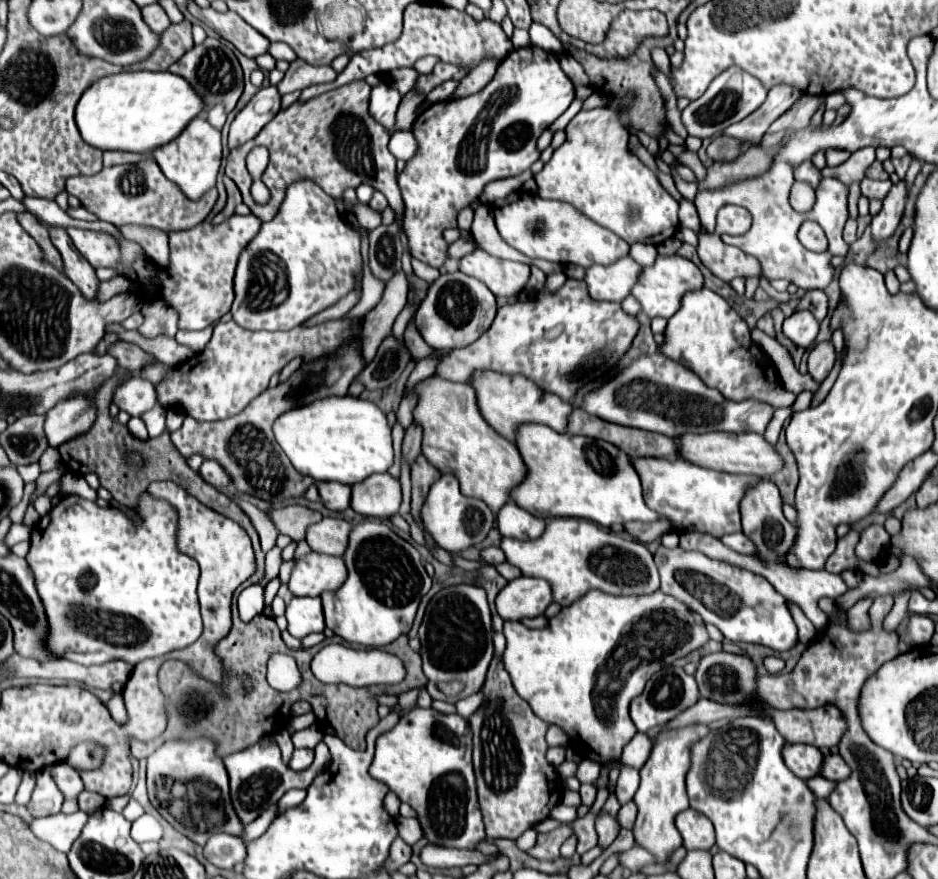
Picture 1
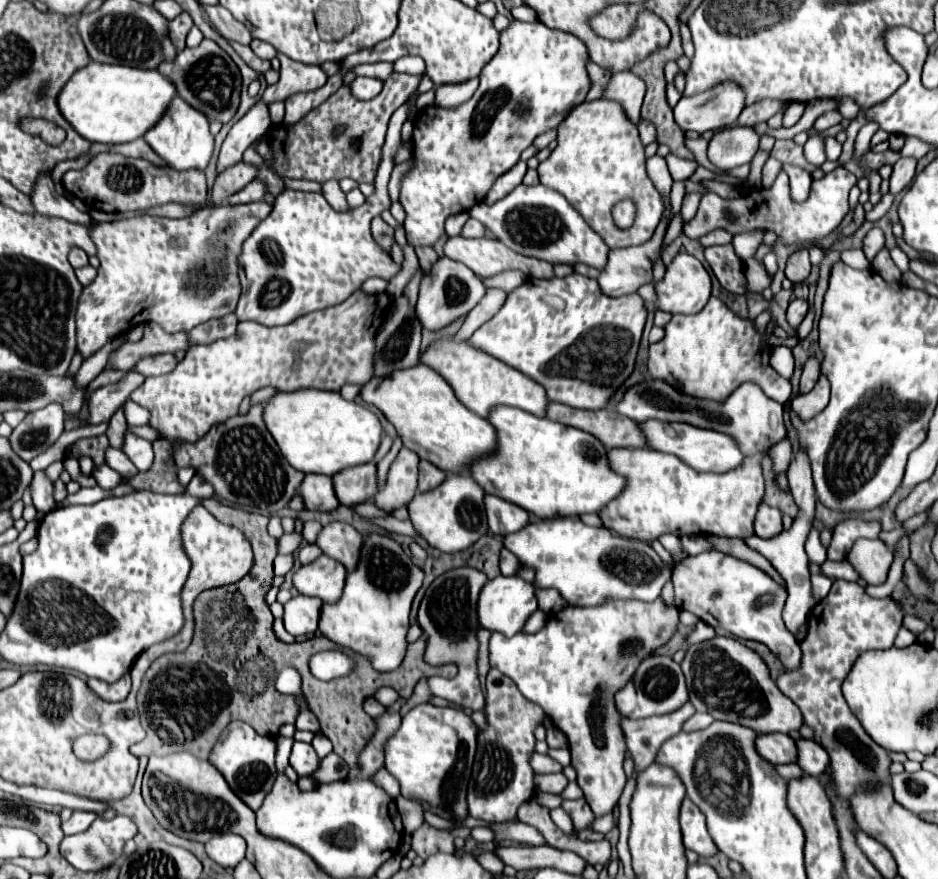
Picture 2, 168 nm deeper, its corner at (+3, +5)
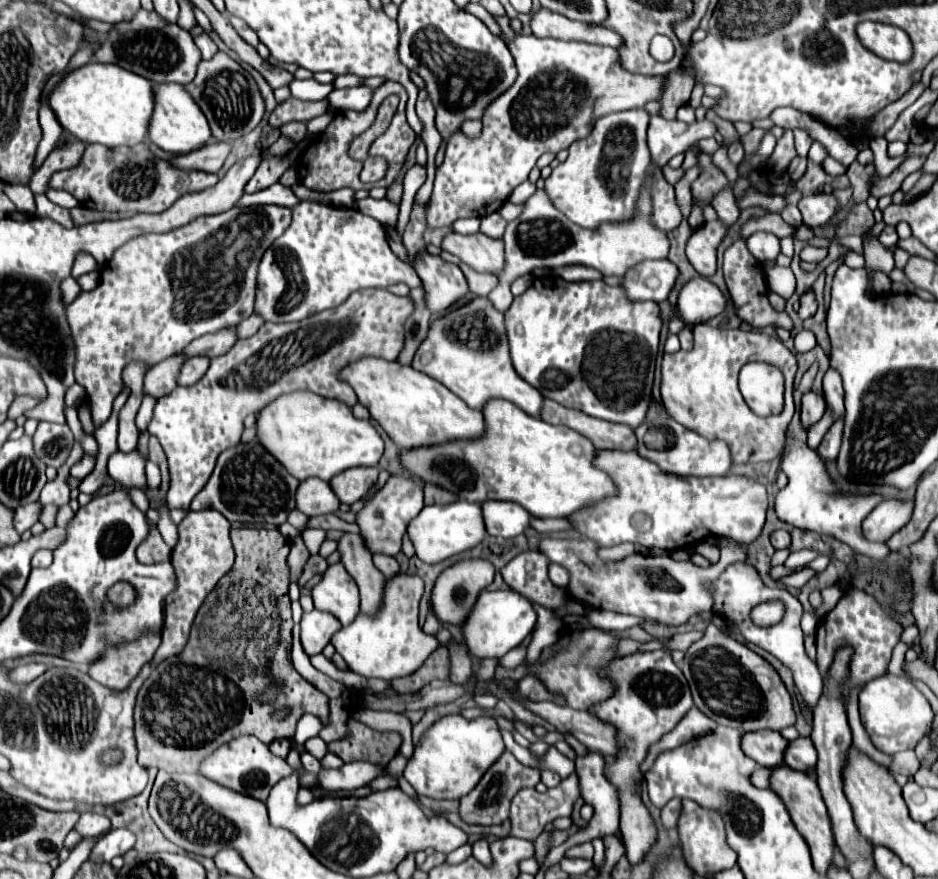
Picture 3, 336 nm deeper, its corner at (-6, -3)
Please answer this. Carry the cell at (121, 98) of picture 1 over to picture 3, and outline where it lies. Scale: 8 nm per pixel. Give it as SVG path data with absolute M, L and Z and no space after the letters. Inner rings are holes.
M91 61L65 73L49 91L47 103L65 131L83 143L101 143L105 147L137 145L147 137L147 125L153 111L151 83L117 65Z

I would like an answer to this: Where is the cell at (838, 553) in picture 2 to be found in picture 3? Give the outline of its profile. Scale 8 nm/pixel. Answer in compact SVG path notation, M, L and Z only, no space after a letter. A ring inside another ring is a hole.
M887 499L867 515L867 519L863 521L863 533L869 541L883 543L901 527L905 527L905 523L909 523L911 517L913 517L913 501Z

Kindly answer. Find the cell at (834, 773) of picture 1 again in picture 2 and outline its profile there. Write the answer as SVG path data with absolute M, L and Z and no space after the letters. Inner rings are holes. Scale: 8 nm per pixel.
M800 739L796 741L798 745L798 765L804 767L804 771L808 775L820 777L828 771L830 767L830 759L824 747L820 747L816 741L808 741L808 739Z

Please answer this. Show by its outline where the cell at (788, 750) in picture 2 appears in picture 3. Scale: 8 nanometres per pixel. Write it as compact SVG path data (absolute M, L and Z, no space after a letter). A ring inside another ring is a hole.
M749 731L743 733L741 747L745 755L755 759L763 767L775 767L783 763L783 751L787 747L787 739L783 739L775 731Z

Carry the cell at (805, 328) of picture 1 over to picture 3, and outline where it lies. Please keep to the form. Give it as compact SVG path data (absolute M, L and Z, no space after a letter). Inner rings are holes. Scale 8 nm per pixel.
M807 289L803 295L801 295L801 309L799 309L799 317L801 319L809 319L813 317L817 311L817 299L815 299L815 293L813 289Z

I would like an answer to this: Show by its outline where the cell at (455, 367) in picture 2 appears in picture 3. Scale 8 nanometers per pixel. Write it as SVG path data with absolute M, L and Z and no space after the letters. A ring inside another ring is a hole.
M473 297L463 307L437 317L429 327L425 343L417 349L411 367L443 383L473 409L483 409L489 399L507 399L535 417L543 405L541 393L513 371L503 315L487 297Z

